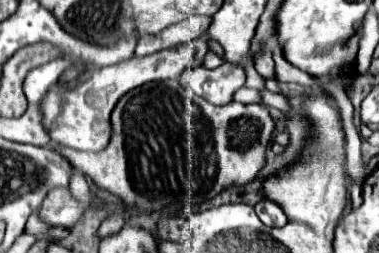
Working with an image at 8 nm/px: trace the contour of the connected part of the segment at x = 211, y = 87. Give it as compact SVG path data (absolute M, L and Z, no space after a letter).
M224 61L218 69L212 71L206 67L188 67L184 71L184 85L212 105L230 103L234 91L238 91L244 83L244 67L238 67L236 63Z

